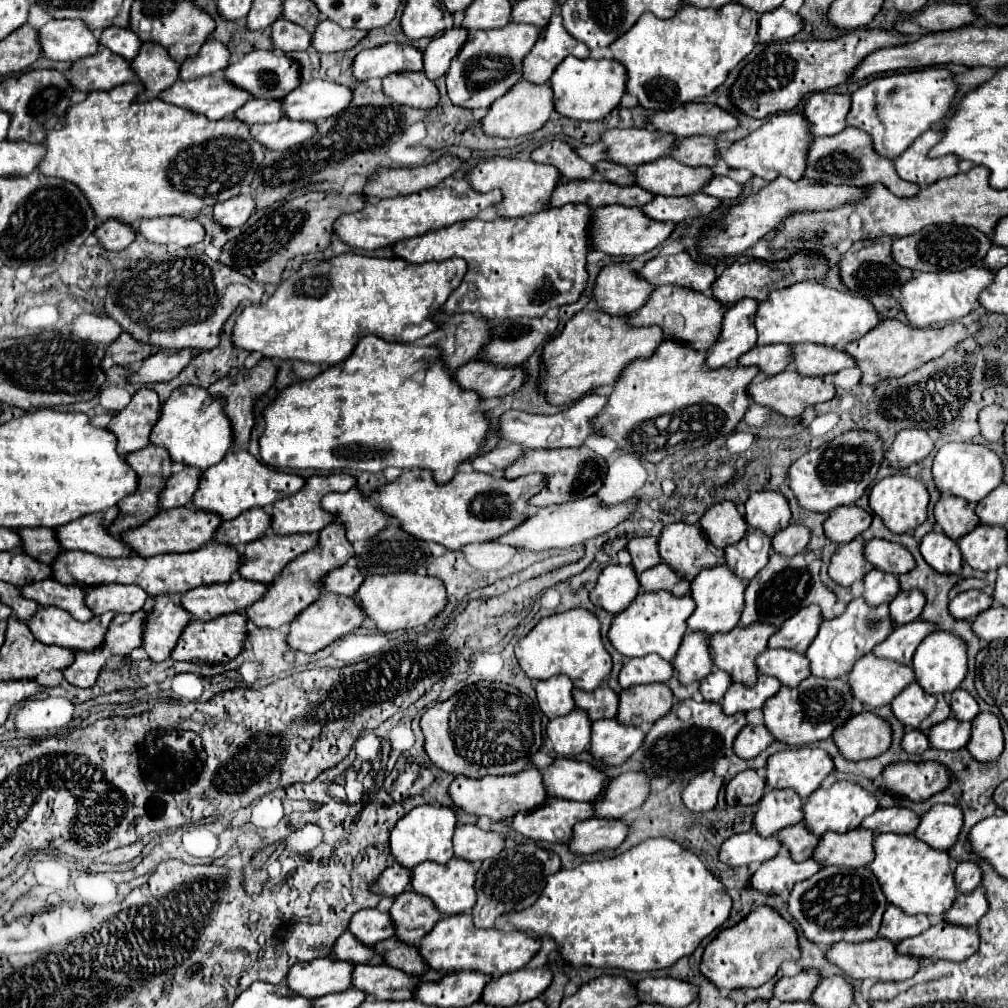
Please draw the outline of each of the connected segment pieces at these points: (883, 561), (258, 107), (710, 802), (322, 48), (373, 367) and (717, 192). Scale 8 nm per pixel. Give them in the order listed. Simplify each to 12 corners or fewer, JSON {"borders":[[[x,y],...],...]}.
{"borders":[[[870,540],[864,556],[876,568],[904,574],[912,554],[888,540]],[[280,100],[244,104],[236,118],[246,124],[264,124],[284,118]],[[714,770],[696,776],[682,792],[692,812],[716,806],[724,778]],[[322,20],[312,48],[340,52],[354,48],[368,32]],[[364,336],[262,410],[282,470],[476,456],[488,418],[434,346]],[[712,176],[702,192],[720,200],[738,198],[742,186],[726,176]]]}

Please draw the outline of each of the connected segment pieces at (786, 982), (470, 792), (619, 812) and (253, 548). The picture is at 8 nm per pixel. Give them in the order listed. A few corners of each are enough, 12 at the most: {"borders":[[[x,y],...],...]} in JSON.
{"borders":[[[810,968],[784,976],[774,996],[780,1002],[808,1000],[822,980]],[[538,768],[476,780],[450,796],[468,814],[508,820],[548,798]],[[624,772],[594,800],[598,818],[622,818],[650,796],[644,772]],[[318,534],[274,536],[244,546],[238,574],[270,584]]]}

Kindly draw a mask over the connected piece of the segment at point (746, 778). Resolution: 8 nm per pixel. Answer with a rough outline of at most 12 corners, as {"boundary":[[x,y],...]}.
{"boundary":[[744,770],[728,782],[730,806],[758,804],[766,778]]}

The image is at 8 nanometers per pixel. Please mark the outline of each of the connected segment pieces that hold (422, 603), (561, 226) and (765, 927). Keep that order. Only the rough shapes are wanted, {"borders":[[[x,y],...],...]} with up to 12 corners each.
{"borders":[[[366,576],[358,606],[378,632],[430,622],[446,606],[440,580]],[[584,204],[478,218],[392,246],[462,258],[440,308],[538,318],[588,280]],[[760,906],[706,946],[718,988],[758,988],[798,958],[796,926]]]}

